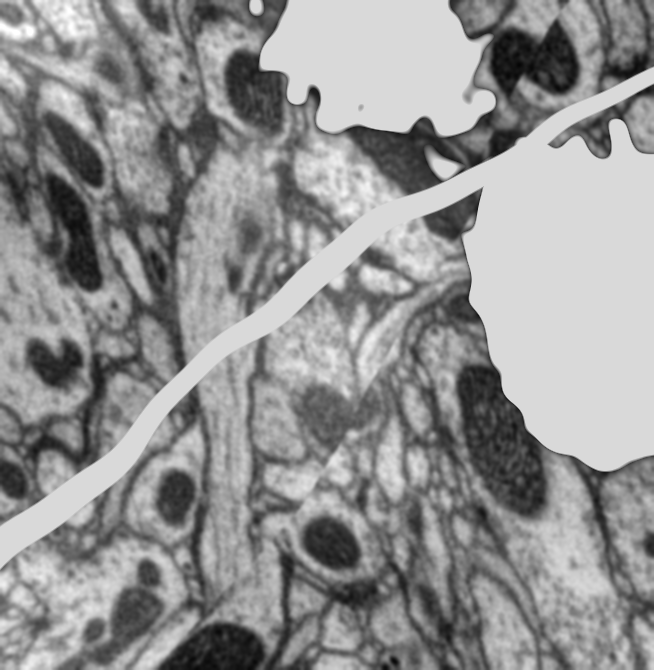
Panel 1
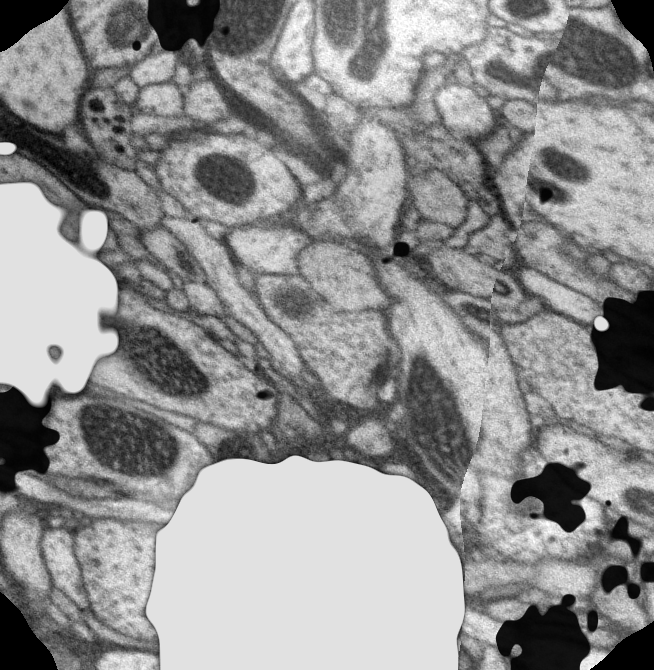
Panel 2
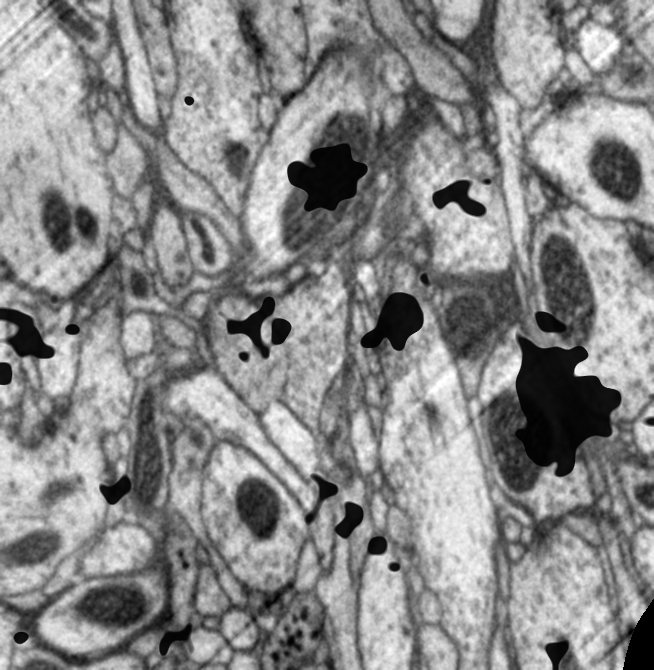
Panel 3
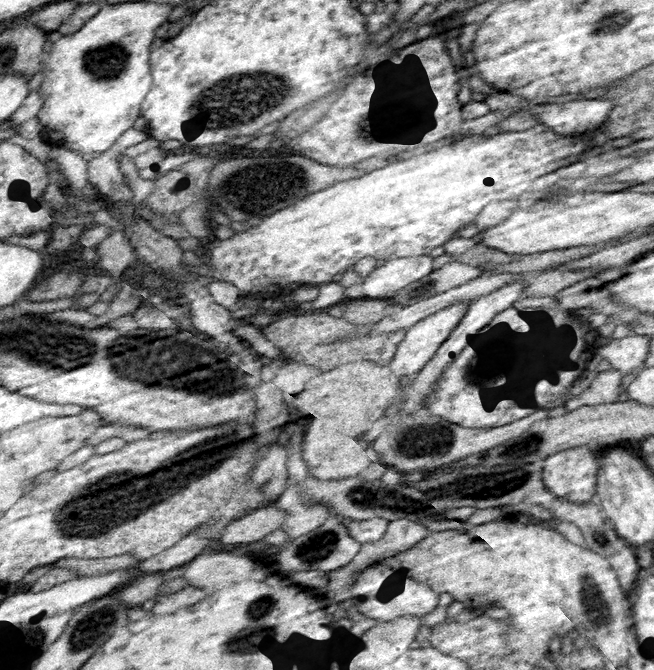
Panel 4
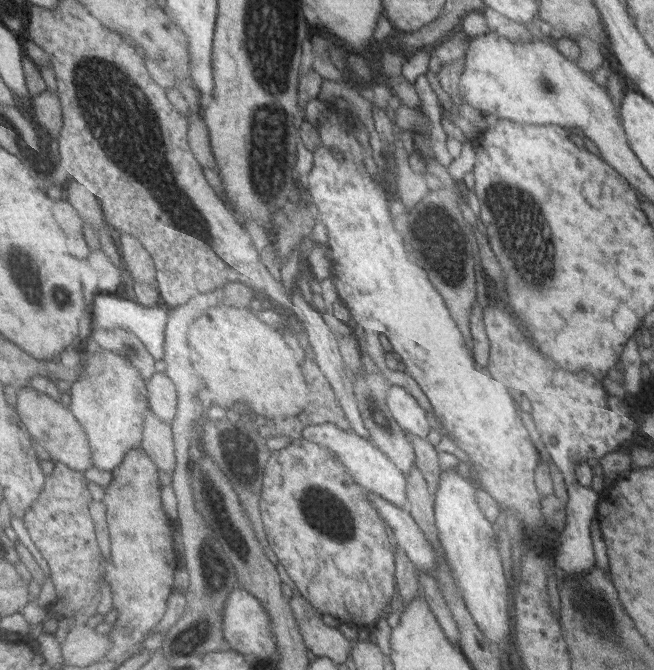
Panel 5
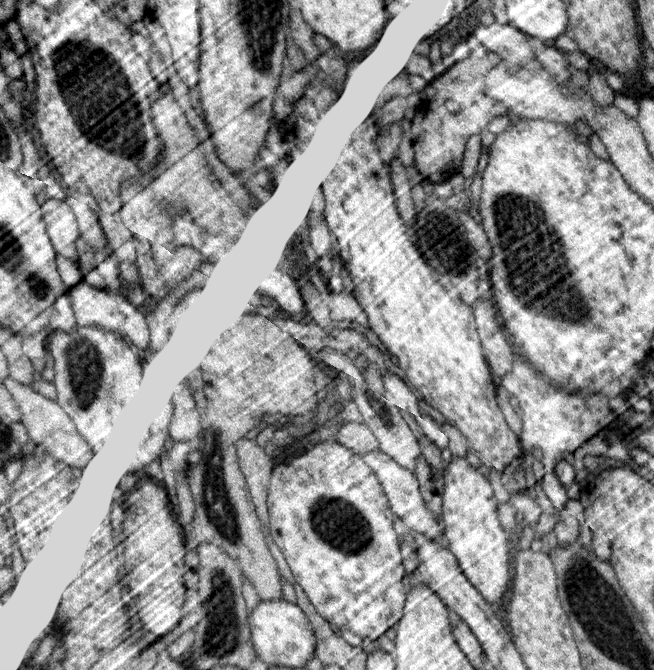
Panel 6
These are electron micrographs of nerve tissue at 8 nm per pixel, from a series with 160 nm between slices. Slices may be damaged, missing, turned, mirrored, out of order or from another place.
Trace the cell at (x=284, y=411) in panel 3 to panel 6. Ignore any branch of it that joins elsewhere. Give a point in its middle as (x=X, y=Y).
(x=400, y=484)

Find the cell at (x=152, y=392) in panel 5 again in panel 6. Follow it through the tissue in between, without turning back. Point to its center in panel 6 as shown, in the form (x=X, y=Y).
(x=186, y=425)

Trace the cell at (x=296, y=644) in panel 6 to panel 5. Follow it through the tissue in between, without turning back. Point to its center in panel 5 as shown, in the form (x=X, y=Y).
(x=247, y=628)

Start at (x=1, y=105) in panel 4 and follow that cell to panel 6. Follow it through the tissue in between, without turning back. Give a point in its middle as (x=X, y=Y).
(x=534, y=10)

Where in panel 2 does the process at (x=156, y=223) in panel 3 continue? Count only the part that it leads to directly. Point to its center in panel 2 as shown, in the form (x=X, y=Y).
(x=457, y=269)

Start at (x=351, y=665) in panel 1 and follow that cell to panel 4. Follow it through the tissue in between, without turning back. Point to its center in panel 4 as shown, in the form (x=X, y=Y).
(x=649, y=388)

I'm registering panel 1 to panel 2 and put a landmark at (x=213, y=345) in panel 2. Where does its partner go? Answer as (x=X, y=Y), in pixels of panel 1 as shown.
(x=436, y=403)

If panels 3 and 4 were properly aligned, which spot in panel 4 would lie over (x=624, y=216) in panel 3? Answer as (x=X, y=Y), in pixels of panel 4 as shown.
(x=147, y=55)

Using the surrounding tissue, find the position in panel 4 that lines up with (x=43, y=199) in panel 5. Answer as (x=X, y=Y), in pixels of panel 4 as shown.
(x=155, y=620)

